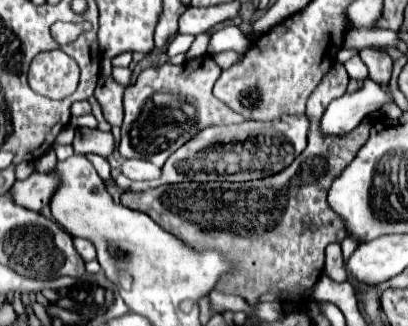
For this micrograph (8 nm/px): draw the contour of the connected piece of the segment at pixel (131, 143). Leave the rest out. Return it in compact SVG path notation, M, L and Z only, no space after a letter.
M211 55L189 59L185 65L165 63L159 69L145 69L137 81L125 89L125 119L121 125L119 153L125 159L143 159L157 167L163 167L167 157L177 151L193 133L209 125L241 123L243 117L233 113L225 103L213 97L211 89L221 75L219 65Z

